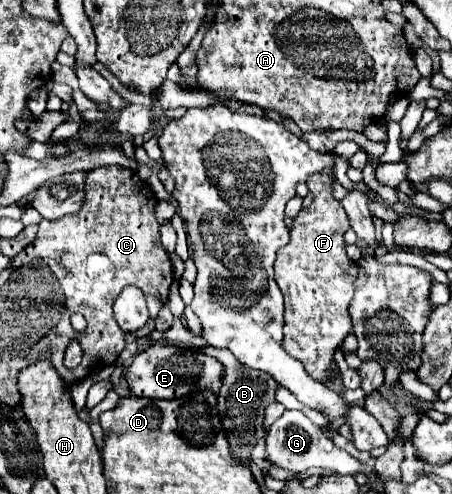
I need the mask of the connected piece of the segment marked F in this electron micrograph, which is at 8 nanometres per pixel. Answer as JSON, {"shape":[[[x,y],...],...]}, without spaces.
{"shape":[[[328,172],[314,174],[307,180],[314,200],[294,219],[290,243],[278,251],[274,263],[274,279],[286,303],[284,349],[290,355],[298,355],[308,375],[324,383],[340,375],[334,365],[334,353],[346,335],[352,333],[348,303],[354,295],[354,281],[358,275],[356,263],[346,255],[344,233],[350,228],[349,219],[342,203],[332,197],[332,177]]]}

